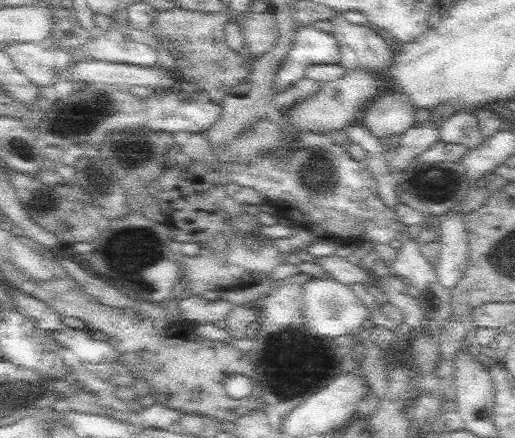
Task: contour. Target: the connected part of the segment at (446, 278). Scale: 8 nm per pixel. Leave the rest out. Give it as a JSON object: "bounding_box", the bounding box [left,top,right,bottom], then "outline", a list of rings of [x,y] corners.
{"bounding_box":[435,207,469,290],"outline":[[[454,207],[443,214],[439,239],[441,249],[435,271],[448,290],[464,276],[469,257],[468,236],[465,215],[454,211]]]}

